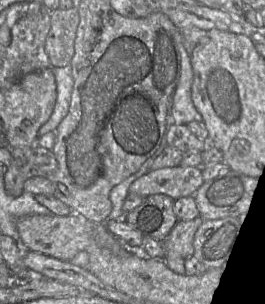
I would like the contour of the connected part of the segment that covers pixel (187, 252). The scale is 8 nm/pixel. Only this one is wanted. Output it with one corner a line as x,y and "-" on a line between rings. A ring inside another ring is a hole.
202,218
190,221
177,221
169,235
162,241
164,249
164,258
187,258
193,255
193,240
198,227
203,222

